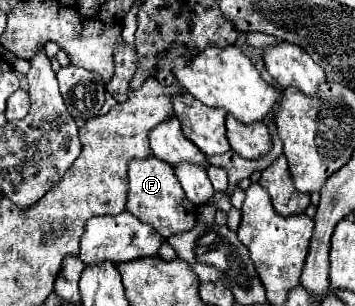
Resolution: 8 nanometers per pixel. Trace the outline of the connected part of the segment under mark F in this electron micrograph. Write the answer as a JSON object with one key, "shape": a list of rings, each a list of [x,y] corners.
{"shape":[[[150,155],[148,159],[132,159],[128,163],[128,177],[130,191],[126,211],[130,211],[134,217],[150,223],[164,237],[190,231],[196,225],[196,207],[186,199],[172,165],[156,159],[154,155]]]}

